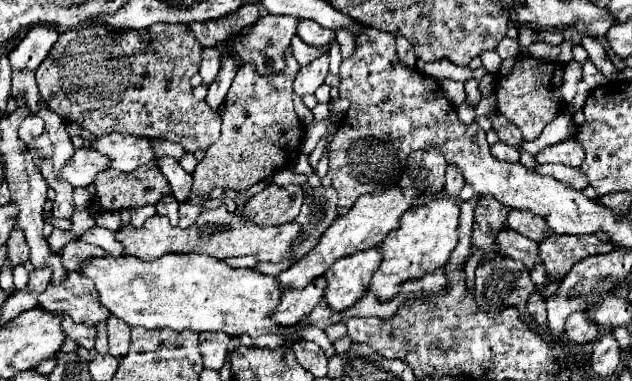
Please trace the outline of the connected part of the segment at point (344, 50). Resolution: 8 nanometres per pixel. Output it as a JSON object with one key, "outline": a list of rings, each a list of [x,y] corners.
{"outline":[[[337,30],[335,38],[337,38],[339,46],[341,46],[341,56],[349,58],[349,54],[355,52],[355,40],[353,40],[353,36],[349,32],[345,32],[345,30]]]}

